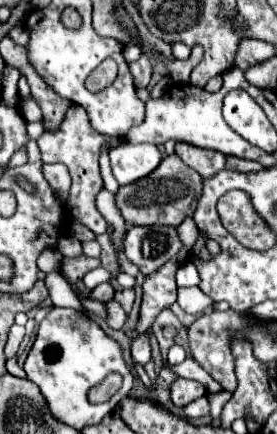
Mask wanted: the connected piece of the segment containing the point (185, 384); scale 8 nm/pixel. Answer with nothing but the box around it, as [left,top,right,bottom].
[171,378,205,408]

